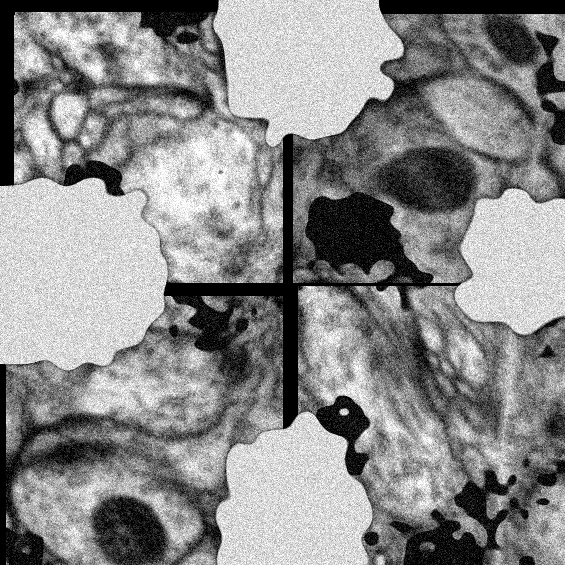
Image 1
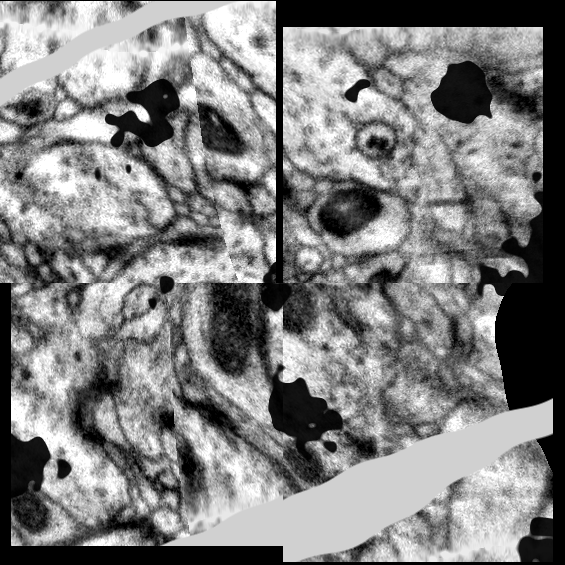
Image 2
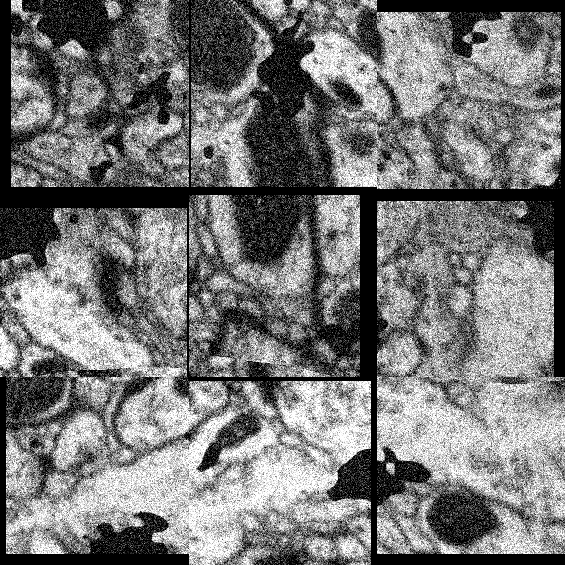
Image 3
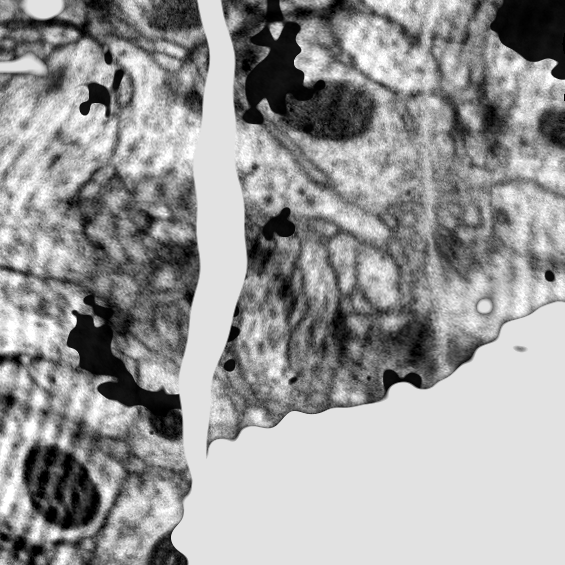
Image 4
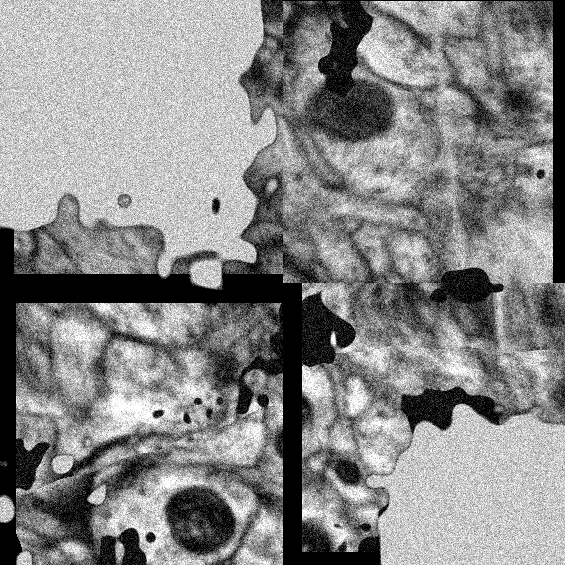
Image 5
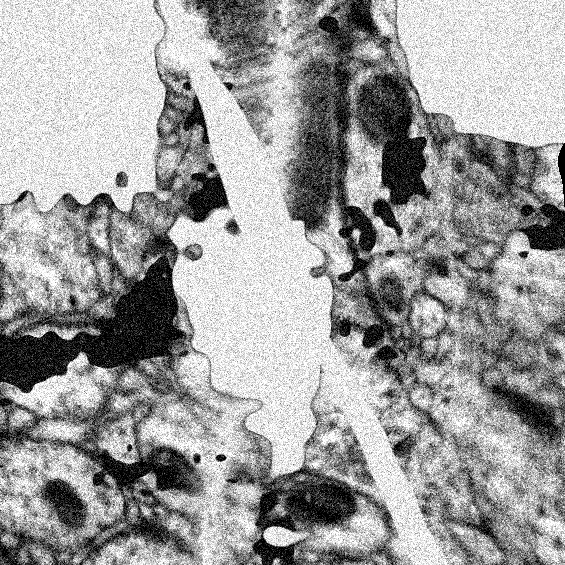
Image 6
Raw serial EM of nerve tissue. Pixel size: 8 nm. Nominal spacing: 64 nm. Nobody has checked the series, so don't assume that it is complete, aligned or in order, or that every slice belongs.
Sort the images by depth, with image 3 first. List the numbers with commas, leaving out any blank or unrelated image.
3, 2, 6, 1, 5, 4

